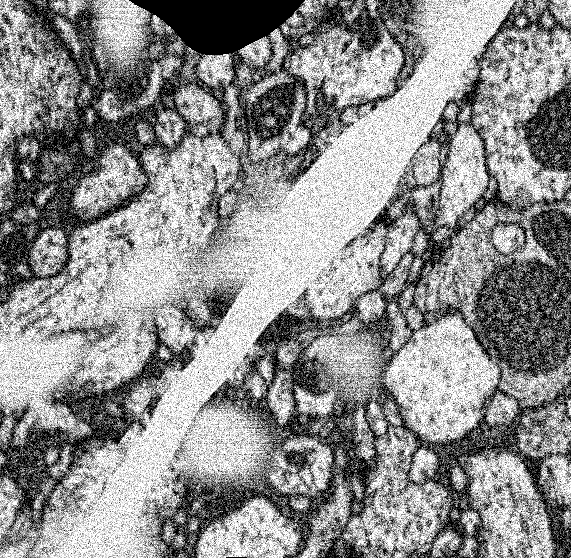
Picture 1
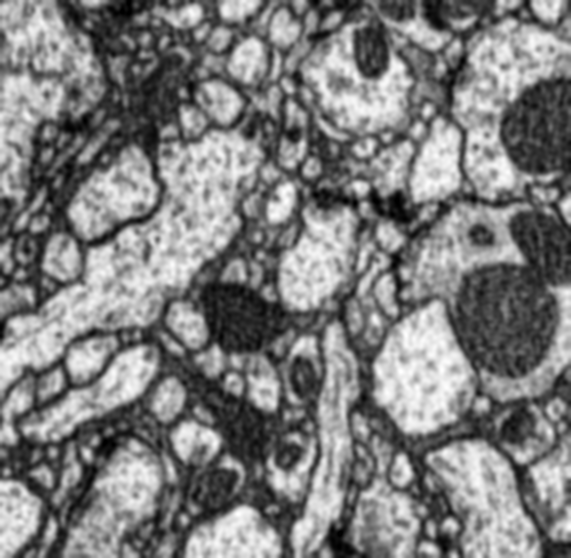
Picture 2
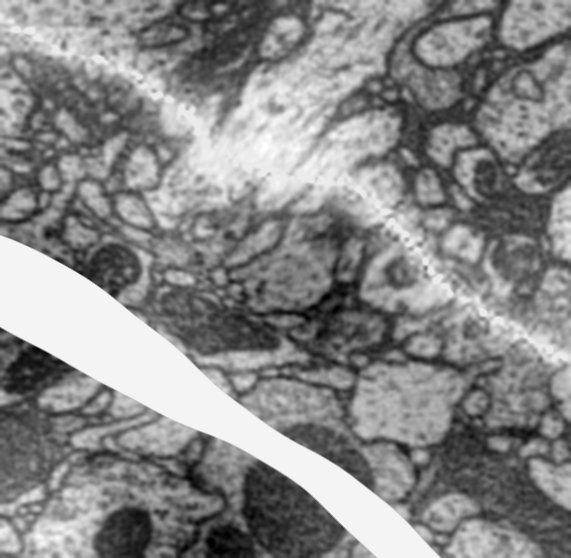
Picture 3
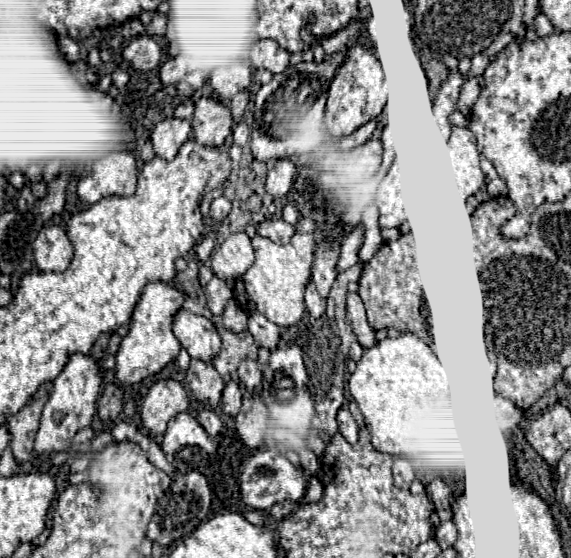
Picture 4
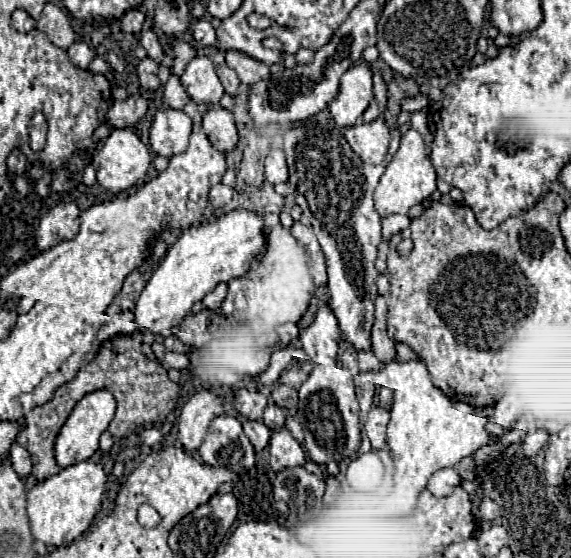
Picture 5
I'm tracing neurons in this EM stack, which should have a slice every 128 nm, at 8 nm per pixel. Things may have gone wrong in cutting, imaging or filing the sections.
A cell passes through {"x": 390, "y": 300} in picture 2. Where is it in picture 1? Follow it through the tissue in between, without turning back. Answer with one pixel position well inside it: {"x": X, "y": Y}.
{"x": 416, "y": 319}

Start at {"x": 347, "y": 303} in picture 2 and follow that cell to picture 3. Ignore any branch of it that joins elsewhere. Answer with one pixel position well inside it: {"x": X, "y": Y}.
{"x": 280, "y": 321}

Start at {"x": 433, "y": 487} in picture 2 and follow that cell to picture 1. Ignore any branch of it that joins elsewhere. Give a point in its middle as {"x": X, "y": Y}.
{"x": 460, "y": 482}

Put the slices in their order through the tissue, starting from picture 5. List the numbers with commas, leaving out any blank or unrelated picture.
5, 3, 4, 1, 2

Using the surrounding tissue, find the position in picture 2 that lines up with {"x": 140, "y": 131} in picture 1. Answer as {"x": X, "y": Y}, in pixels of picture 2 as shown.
{"x": 162, "y": 129}

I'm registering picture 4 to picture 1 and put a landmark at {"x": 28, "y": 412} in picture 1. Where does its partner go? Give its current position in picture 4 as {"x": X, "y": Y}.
{"x": 49, "y": 418}

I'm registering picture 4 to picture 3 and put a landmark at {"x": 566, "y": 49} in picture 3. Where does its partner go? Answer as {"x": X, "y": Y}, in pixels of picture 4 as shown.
{"x": 60, "y": 531}

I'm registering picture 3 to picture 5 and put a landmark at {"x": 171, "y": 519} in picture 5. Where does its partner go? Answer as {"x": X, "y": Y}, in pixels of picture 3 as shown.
{"x": 550, "y": 124}

